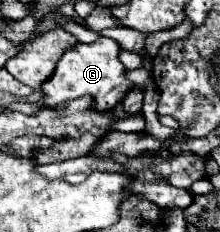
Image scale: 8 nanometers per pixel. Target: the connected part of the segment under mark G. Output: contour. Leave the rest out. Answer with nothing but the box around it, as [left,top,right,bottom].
[40,37,134,109]

